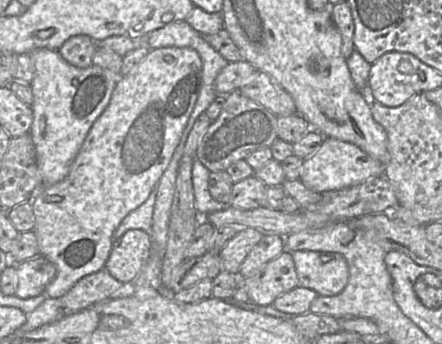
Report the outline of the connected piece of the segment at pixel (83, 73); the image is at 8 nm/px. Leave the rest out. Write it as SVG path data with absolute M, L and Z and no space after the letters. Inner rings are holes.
M39 48L30 54L35 74L30 83L33 122L29 134L35 146L42 186L47 188L67 177L93 123L108 106L121 73L93 64L86 68L73 66L58 50Z

